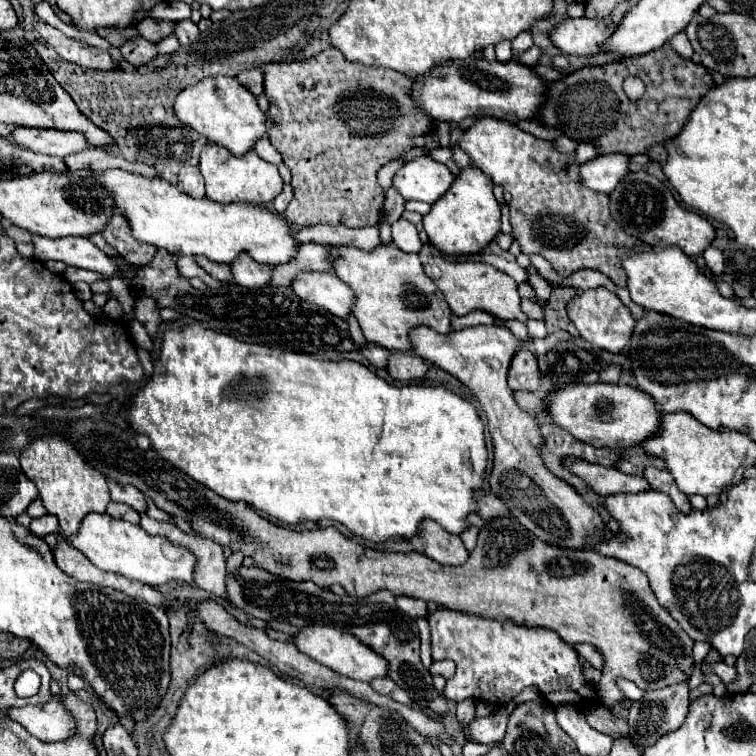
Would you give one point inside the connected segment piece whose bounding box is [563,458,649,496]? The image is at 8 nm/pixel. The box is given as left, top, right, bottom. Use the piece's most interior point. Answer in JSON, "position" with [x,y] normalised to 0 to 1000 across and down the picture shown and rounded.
{"position":[799,636]}

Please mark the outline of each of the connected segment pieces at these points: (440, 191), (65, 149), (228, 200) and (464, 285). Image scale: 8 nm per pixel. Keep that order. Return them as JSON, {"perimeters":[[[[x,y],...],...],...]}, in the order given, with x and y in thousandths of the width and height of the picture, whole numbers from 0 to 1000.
{"perimeters":[[[[557,206],[533,217],[522,228],[520,249],[536,265],[554,265],[573,270],[594,251],[599,235],[602,233],[591,225],[591,220],[575,214],[570,206]]],[[[22,169],[15,175],[17,185],[38,196],[49,204],[62,204],[62,206],[78,206],[86,209],[91,204],[102,204],[110,198],[120,198],[115,183],[107,180],[104,175],[86,175],[86,172],[54,172],[54,169]]],[[[274,188],[271,196],[266,198],[263,225],[271,235],[274,262],[290,270],[316,270],[316,267],[353,270],[353,267],[361,267],[374,249],[374,238],[366,228],[366,220],[343,209],[337,198],[329,198],[321,206],[308,206],[300,196],[284,188]]],[[[581,339],[581,357],[562,349],[562,362],[573,368],[581,376],[581,384],[586,386],[594,407],[604,418],[615,418],[623,410],[642,410],[657,421],[665,423],[689,423],[689,407],[687,407],[687,389],[684,389],[684,373],[676,370],[671,362],[660,360],[657,354],[639,349],[639,347],[594,347]]]]}

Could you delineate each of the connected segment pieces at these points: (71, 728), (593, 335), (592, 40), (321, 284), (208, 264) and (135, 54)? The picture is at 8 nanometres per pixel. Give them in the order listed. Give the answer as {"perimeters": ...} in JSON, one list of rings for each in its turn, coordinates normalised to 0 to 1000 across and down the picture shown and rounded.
{"perimeters":[[[[62,929],[60,934],[17,937],[12,947],[17,947],[17,952],[22,952],[57,981],[78,981],[99,968],[99,955],[78,929]]],[[[784,381],[755,394],[750,399],[750,418],[761,429],[766,444],[790,460],[806,463],[811,468],[821,468],[832,458],[832,444],[837,439],[840,423],[835,421],[832,407],[824,405],[824,399],[803,381]]],[[[750,24],[747,29],[737,32],[726,42],[726,53],[737,61],[745,71],[763,71],[779,74],[792,69],[792,58],[798,58],[811,45],[811,32],[803,26],[782,26],[771,24]]],[[[396,360],[385,376],[398,397],[409,397],[419,407],[459,421],[467,402],[467,384],[440,360]]],[[[261,339],[258,344],[261,344],[261,349],[263,349],[263,352],[276,362],[276,365],[282,365],[284,370],[306,373],[306,354],[303,354],[303,349],[287,349],[287,347],[271,344],[269,339]]],[[[184,48],[168,53],[160,63],[160,74],[176,85],[176,87],[187,87],[194,85],[200,77],[205,77],[205,61],[197,53],[187,53]]]]}

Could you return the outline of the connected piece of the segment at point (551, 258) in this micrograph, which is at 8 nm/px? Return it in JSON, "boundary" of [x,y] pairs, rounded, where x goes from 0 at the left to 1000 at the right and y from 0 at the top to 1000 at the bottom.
{"boundary":[[[657,156],[628,159],[628,164],[612,175],[604,193],[657,246],[676,257],[673,294],[679,299],[681,317],[694,336],[716,336],[742,365],[782,354],[808,368],[816,378],[827,378],[829,365],[811,328],[816,323],[853,323],[827,312],[816,294],[808,291],[806,257],[779,254],[779,249],[766,241],[766,217],[758,212],[758,204],[739,204],[729,196],[729,188],[713,185],[705,177]]]}

